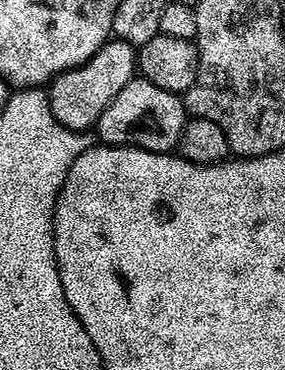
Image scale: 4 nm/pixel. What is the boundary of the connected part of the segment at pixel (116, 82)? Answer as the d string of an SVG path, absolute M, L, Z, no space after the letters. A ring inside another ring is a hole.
M109 40L93 57L77 69L67 70L52 79L48 89L50 108L54 118L71 130L90 129L101 112L112 102L117 92L134 77L137 54L130 42Z

